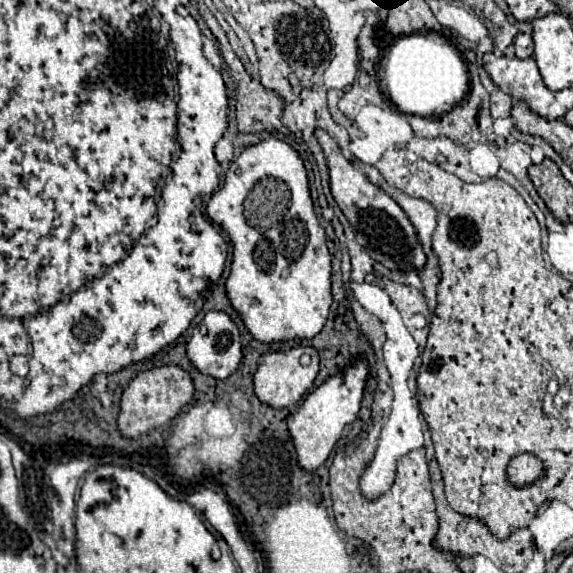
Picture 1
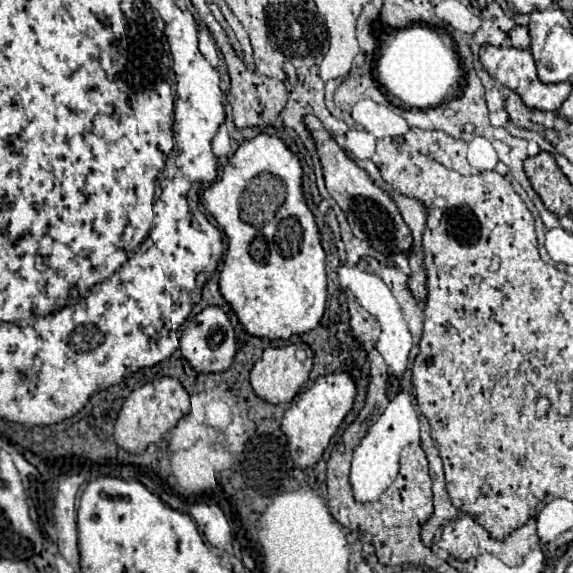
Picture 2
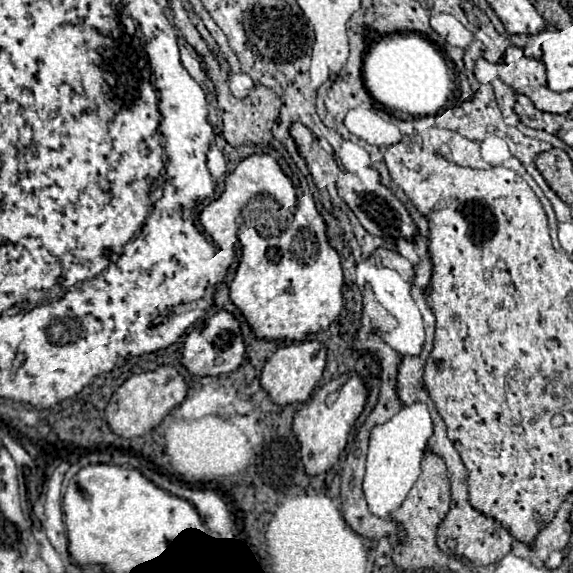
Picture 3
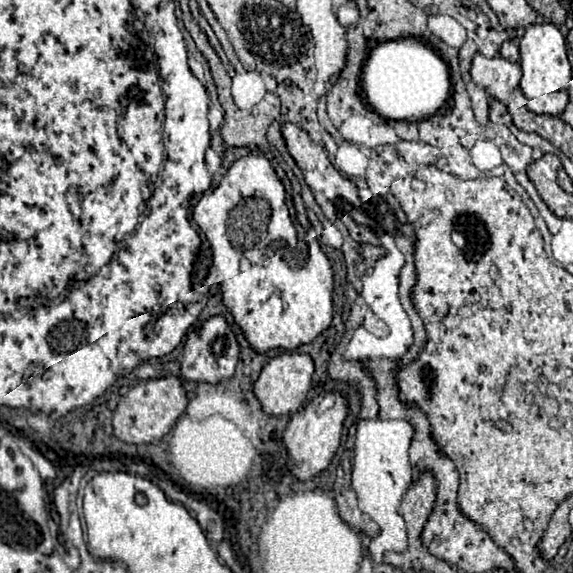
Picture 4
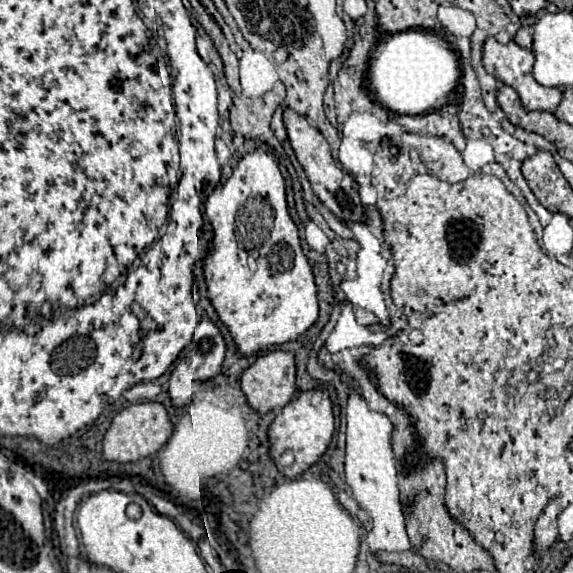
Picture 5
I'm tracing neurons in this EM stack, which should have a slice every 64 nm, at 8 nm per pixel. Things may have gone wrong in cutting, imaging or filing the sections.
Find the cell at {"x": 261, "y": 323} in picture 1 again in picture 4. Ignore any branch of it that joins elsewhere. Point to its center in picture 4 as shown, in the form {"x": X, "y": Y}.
{"x": 280, "y": 306}

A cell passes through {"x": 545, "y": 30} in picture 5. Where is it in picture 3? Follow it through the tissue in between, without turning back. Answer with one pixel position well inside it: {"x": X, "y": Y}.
{"x": 565, "y": 50}

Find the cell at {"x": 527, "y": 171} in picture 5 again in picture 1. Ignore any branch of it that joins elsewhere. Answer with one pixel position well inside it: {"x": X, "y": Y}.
{"x": 565, "y": 203}

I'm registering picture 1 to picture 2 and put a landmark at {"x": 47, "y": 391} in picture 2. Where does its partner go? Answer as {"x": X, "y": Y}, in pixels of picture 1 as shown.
{"x": 45, "y": 383}

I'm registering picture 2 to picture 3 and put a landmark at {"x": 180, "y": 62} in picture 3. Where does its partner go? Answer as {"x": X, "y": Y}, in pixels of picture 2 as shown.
{"x": 196, "y": 50}

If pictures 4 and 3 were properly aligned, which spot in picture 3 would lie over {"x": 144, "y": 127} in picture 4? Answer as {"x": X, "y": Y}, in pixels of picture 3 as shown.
{"x": 137, "y": 131}

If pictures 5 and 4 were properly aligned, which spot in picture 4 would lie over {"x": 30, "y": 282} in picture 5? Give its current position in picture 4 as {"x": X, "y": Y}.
{"x": 8, "y": 271}

